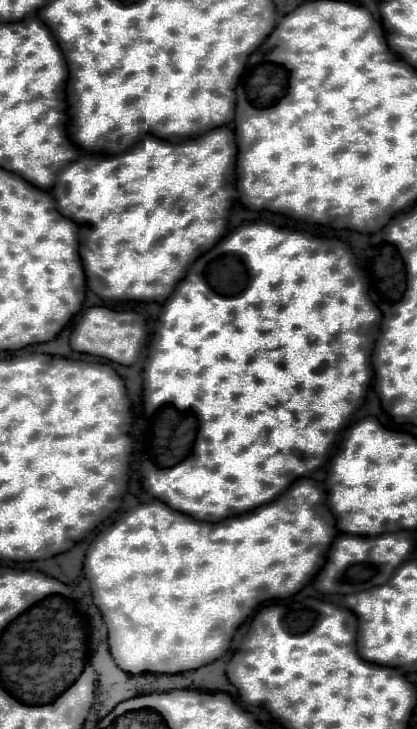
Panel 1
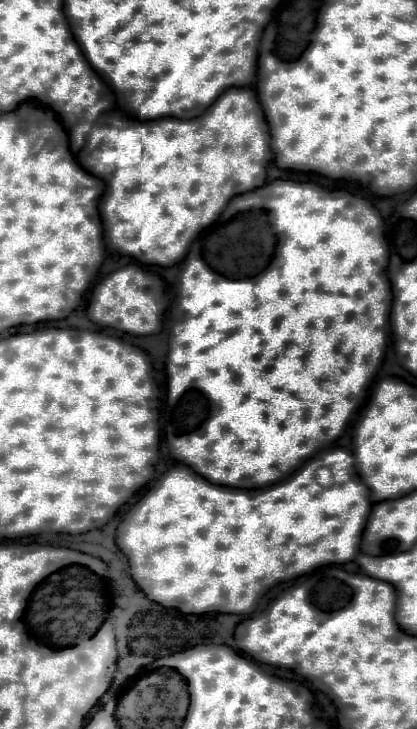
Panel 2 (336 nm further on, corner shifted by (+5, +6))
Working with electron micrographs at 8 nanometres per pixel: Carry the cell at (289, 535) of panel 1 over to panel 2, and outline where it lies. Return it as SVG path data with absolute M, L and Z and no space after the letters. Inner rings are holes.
M333 448L331 451L322 451L314 459L310 459L303 464L295 473L268 489L256 489L256 491L242 491L242 489L228 489L220 485L212 485L204 477L196 475L190 467L186 465L176 465L172 471L165 473L142 499L134 505L123 517L116 529L116 545L118 549L128 557L128 573L134 579L136 587L154 603L176 609L184 615L204 615L204 613L236 613L236 615L248 615L252 613L257 600L272 585L278 585L282 581L296 579L304 573L314 571L316 567L324 565L340 565L350 561L360 545L360 537L364 531L366 517L370 513L370 499L368 499L368 487L360 483L360 477L354 469L354 457L352 453L344 451L343 448Z

